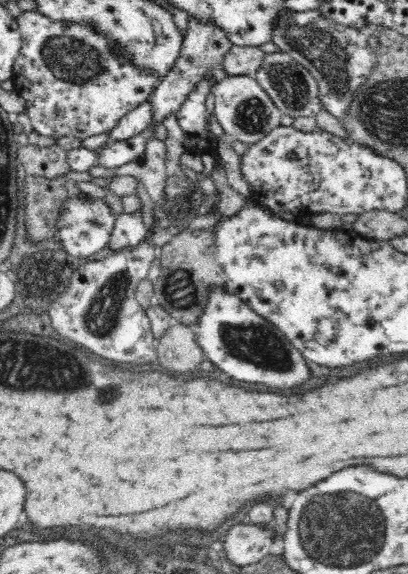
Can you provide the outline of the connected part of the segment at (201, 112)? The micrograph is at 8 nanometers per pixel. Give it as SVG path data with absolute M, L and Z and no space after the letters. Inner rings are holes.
M213 75L207 76L206 78L198 81L197 86L194 88L194 91L188 94L186 101L182 103L180 109L175 113L176 119L179 121L180 127L190 135L191 138L197 140L201 145L199 146L199 151L206 152L207 150L210 153L214 154L216 145L218 145L218 140L216 136L210 133L209 128L206 128L206 116L208 115L208 108L206 108L206 99L211 93L213 85L216 83L215 77Z

